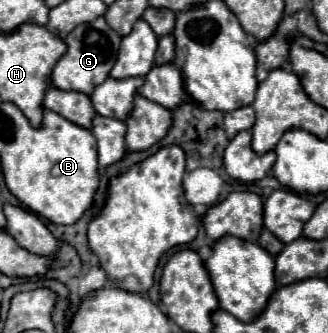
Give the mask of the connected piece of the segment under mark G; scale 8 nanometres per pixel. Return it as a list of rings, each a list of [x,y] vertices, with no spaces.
[[[98,17],[92,23],[76,27],[64,41],[68,45],[68,51],[54,67],[54,73],[52,73],[54,87],[62,89],[62,91],[76,91],[76,93],[92,95],[92,91],[100,83],[104,83],[104,79],[108,79],[108,75],[116,63],[122,37],[110,29],[110,25],[106,23],[104,17]]]

